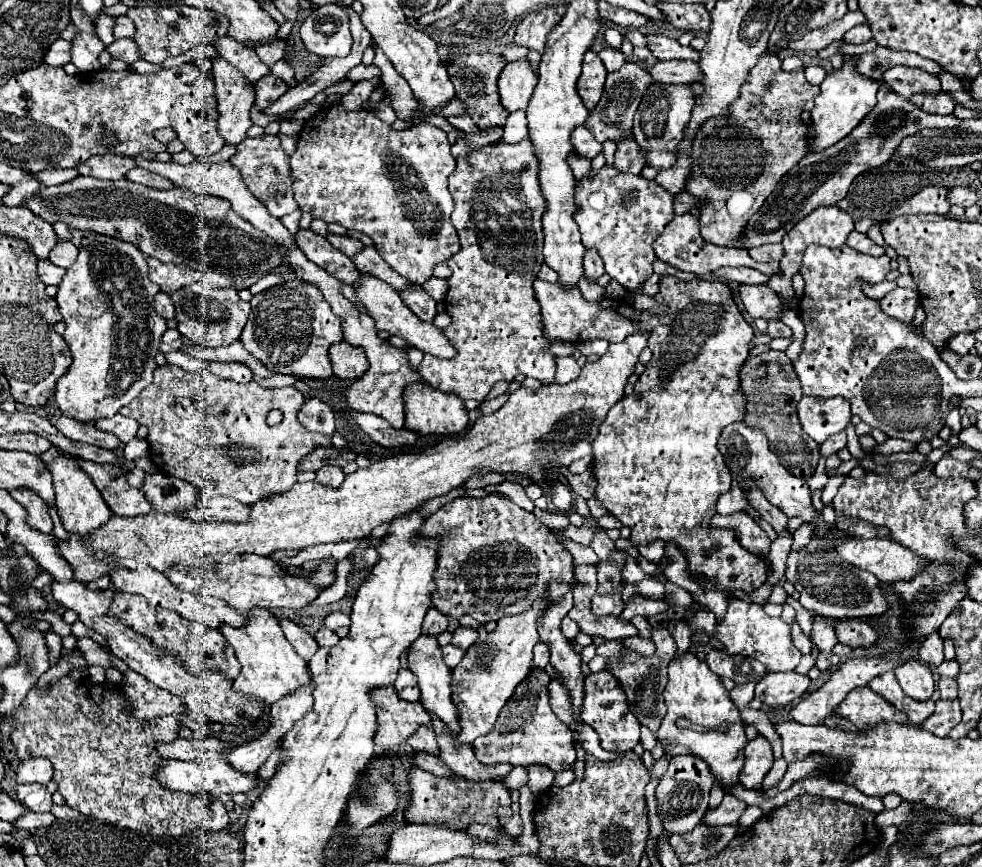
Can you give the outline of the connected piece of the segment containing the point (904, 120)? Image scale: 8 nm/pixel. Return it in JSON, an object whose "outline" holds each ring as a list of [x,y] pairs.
{"outline":[[[886,84],[880,86],[878,90],[878,104],[874,110],[846,136],[842,138],[836,146],[830,146],[818,154],[806,154],[798,166],[794,166],[776,186],[776,190],[766,198],[762,210],[758,210],[748,226],[744,236],[740,238],[742,246],[762,246],[762,244],[772,244],[772,242],[782,242],[786,232],[800,222],[804,216],[814,212],[820,206],[830,206],[840,202],[852,180],[866,172],[868,168],[882,166],[884,162],[890,160],[894,154],[894,146],[898,146],[906,136],[916,134],[922,128],[954,128],[960,126],[962,120],[956,118],[954,114],[950,116],[932,116],[928,112],[918,110],[908,98],[902,98],[900,94],[894,94]]]}

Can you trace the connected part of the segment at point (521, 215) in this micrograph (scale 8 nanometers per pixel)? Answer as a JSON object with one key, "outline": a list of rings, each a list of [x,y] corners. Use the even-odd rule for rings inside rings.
{"outline":[[[530,136],[516,144],[498,140],[494,146],[484,146],[466,154],[466,158],[456,158],[456,170],[448,178],[448,188],[456,202],[452,224],[460,236],[462,248],[448,260],[452,276],[448,280],[448,294],[444,302],[448,314],[452,316],[452,324],[444,330],[444,336],[458,350],[458,356],[442,360],[424,354],[424,360],[418,366],[424,382],[442,392],[452,392],[462,400],[474,398],[478,402],[486,398],[496,382],[512,382],[516,374],[536,378],[542,384],[554,384],[556,354],[550,352],[550,342],[542,334],[540,304],[536,302],[532,290],[532,282],[544,262],[542,214],[546,212],[546,200],[542,198],[542,188],[538,186],[538,158],[534,158]]]}

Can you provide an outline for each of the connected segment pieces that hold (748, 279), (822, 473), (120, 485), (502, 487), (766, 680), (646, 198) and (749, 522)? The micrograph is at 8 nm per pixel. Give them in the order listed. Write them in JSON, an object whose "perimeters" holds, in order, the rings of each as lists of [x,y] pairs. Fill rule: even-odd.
{"perimeters":[[[[720,268],[714,274],[738,284],[766,284],[770,280],[766,274],[752,268]]],[[[821,456],[813,476],[808,480],[811,494],[817,490],[822,490],[829,480],[829,476],[826,474],[825,462],[826,457]]],[[[78,460],[78,464],[94,480],[94,486],[100,490],[104,502],[116,516],[142,516],[152,512],[152,506],[144,494],[126,482],[126,476],[120,468],[88,460]]],[[[502,482],[502,484],[494,484],[494,486],[486,486],[484,488],[486,492],[502,492],[502,494],[506,494],[512,502],[516,502],[516,505],[524,508],[529,512],[532,512],[535,508],[534,502],[532,500],[528,500],[528,496],[526,496],[526,492],[520,484],[514,484],[514,482]]],[[[768,672],[756,684],[756,698],[770,706],[784,706],[800,698],[810,686],[810,678],[798,672]]],[[[604,164],[600,172],[590,170],[588,176],[576,180],[574,204],[574,220],[580,226],[582,244],[598,250],[606,274],[622,288],[630,292],[640,290],[654,272],[652,262],[656,256],[652,244],[658,234],[662,234],[664,226],[676,216],[672,194],[642,174],[624,174],[612,164]]],[[[736,512],[736,514],[728,514],[728,516],[720,516],[716,514],[716,518],[712,520],[714,528],[730,528],[738,534],[738,542],[760,556],[768,556],[770,552],[770,538],[766,536],[766,532],[752,520],[752,516],[748,516],[746,512]]]]}

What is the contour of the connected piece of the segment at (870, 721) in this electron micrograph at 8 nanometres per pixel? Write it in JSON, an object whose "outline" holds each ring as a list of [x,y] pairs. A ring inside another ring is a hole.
{"outline":[[[854,688],[834,710],[836,716],[850,720],[858,728],[868,728],[874,726],[876,722],[898,722],[898,724],[908,724],[906,714],[900,710],[894,710],[884,698],[874,694],[872,690],[864,688]]]}

